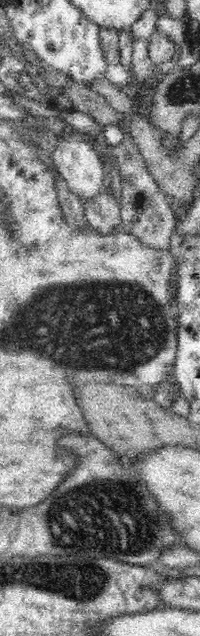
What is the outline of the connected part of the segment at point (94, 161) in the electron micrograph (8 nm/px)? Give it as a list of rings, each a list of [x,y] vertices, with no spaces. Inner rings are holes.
[[[70,125],[68,126],[68,129],[56,134],[53,156],[63,178],[85,200],[101,190],[104,163],[97,148],[89,142],[89,137],[79,130],[71,130]]]

